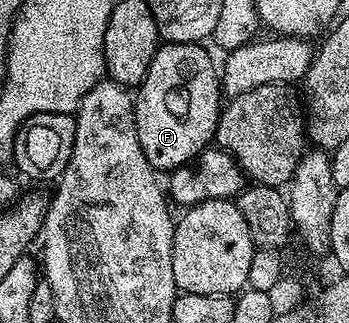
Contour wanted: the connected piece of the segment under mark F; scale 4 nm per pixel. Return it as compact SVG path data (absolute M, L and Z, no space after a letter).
M160 43L158 50L153 54L153 62L149 62L149 70L142 84L138 85L133 96L137 142L141 142L145 158L149 158L149 162L160 173L164 172L163 174L170 174L183 164L192 163L215 138L221 111L221 76L217 71L217 64L211 61L210 54L203 47L202 43Z

